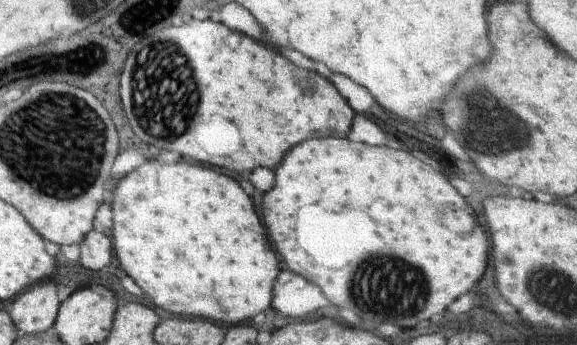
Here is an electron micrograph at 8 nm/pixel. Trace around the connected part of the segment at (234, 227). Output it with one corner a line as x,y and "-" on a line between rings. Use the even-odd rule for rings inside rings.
148,161
140,167
136,167
132,173
128,173
116,187
114,191
114,202
112,203
114,213
114,226
110,232
113,249
120,260
120,264
126,271
130,279
137,287
148,296
155,305
167,313
176,315
190,315
190,317
201,317
202,319
212,319
214,324
226,323
226,325
236,326
249,324
256,315
268,311
272,304
272,287
280,275
280,261
274,249
270,247
270,241
264,237
264,227
252,207
250,197
242,191
242,187
232,181
228,175
222,175
210,167
194,165
194,163
168,163
160,165
158,161

